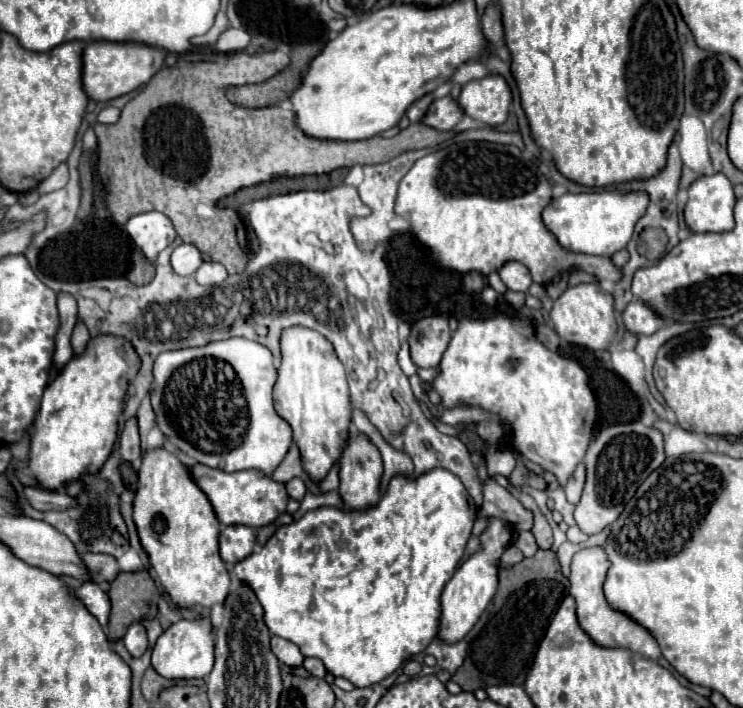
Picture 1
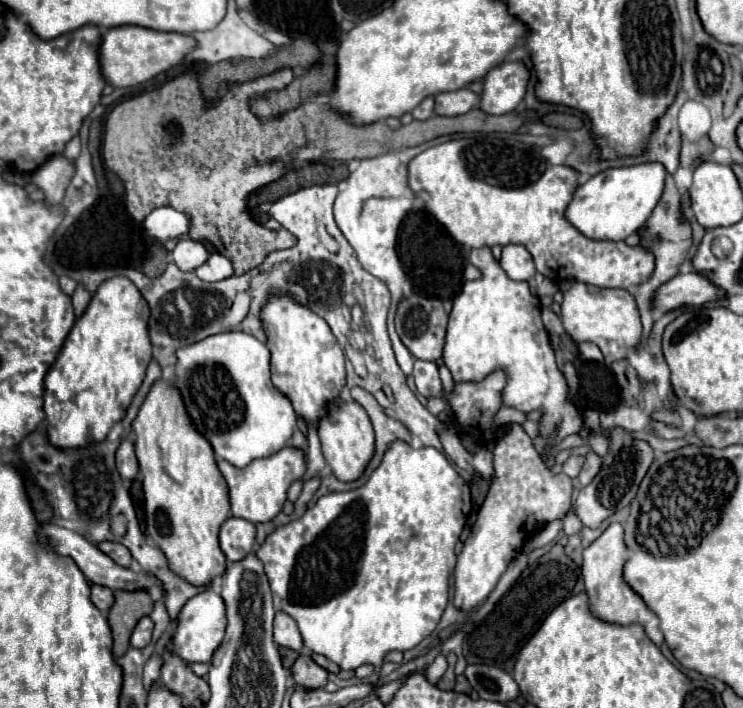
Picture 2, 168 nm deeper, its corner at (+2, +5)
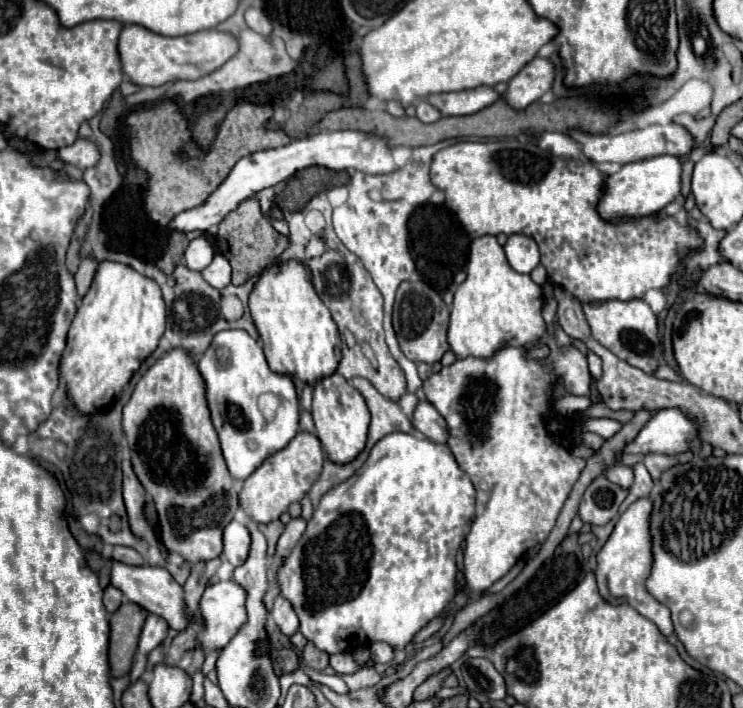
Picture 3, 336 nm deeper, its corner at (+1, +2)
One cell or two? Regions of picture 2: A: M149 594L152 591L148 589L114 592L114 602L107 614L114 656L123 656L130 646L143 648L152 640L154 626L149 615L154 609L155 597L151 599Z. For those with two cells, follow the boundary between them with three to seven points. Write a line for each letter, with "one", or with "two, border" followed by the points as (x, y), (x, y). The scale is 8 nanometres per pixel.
A: two, border (148, 616), (143, 616), (134, 625), (129, 635), (130, 645)

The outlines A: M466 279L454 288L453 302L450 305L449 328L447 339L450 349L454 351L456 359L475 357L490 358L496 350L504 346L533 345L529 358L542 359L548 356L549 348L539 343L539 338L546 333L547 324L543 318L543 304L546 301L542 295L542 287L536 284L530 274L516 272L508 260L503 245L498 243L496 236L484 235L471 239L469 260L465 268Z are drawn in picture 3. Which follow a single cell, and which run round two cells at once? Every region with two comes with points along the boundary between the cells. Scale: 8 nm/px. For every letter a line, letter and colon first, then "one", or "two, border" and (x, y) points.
A: one

